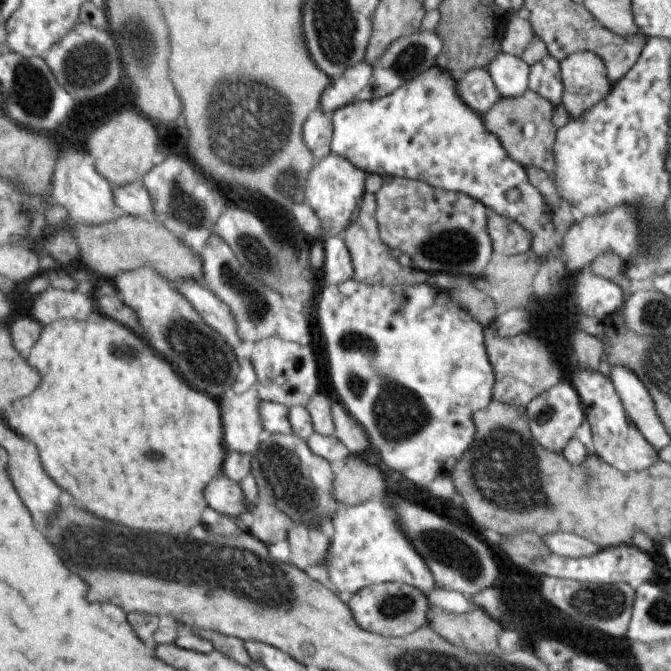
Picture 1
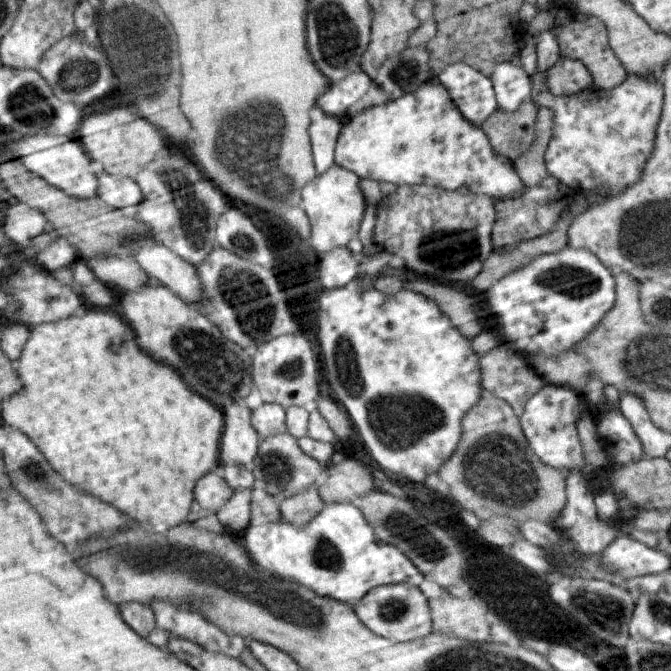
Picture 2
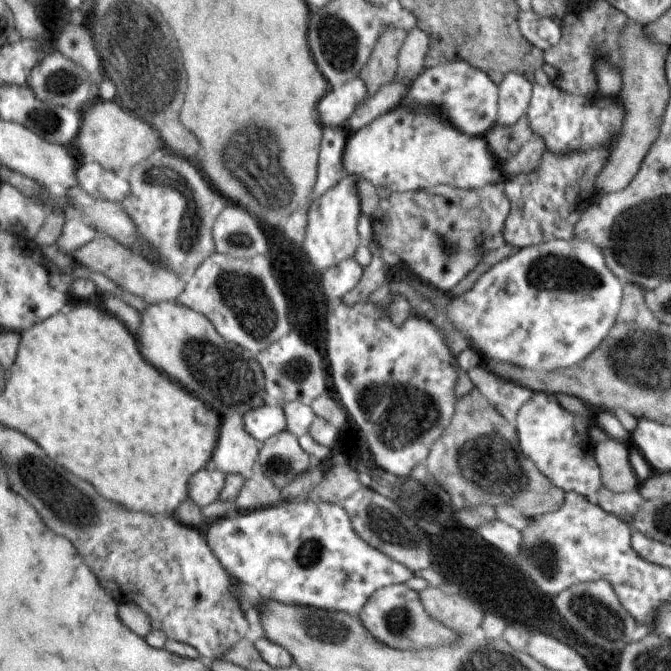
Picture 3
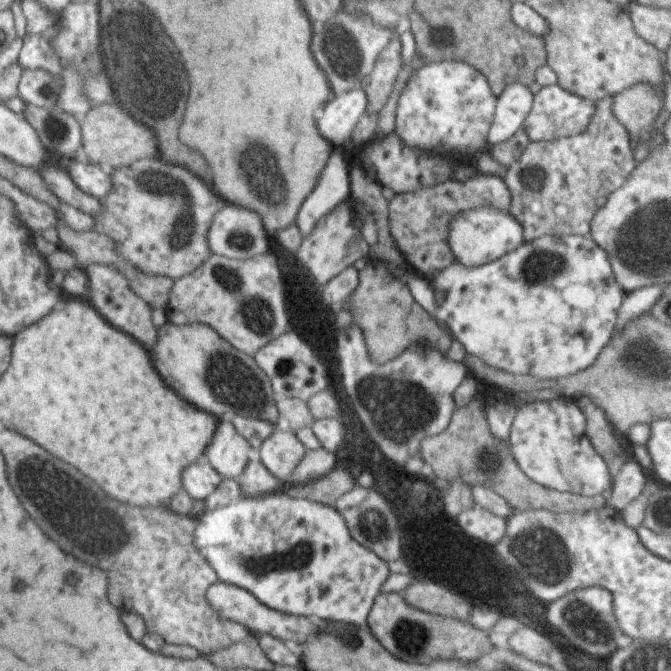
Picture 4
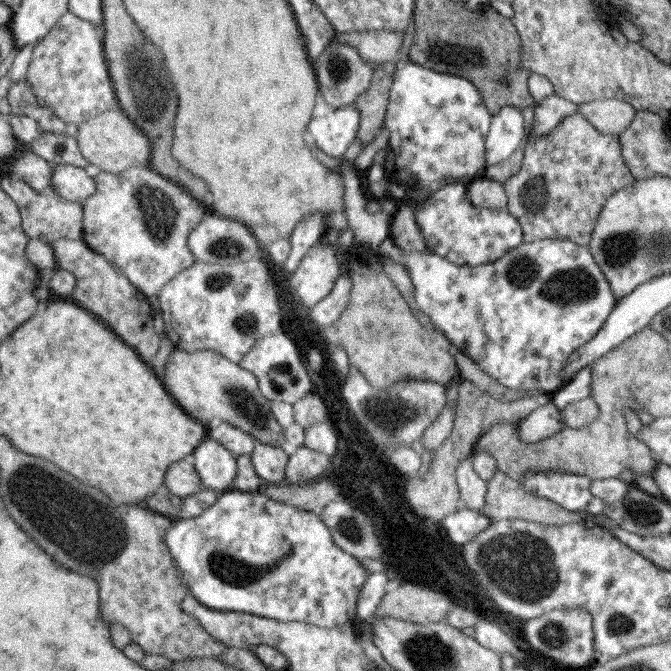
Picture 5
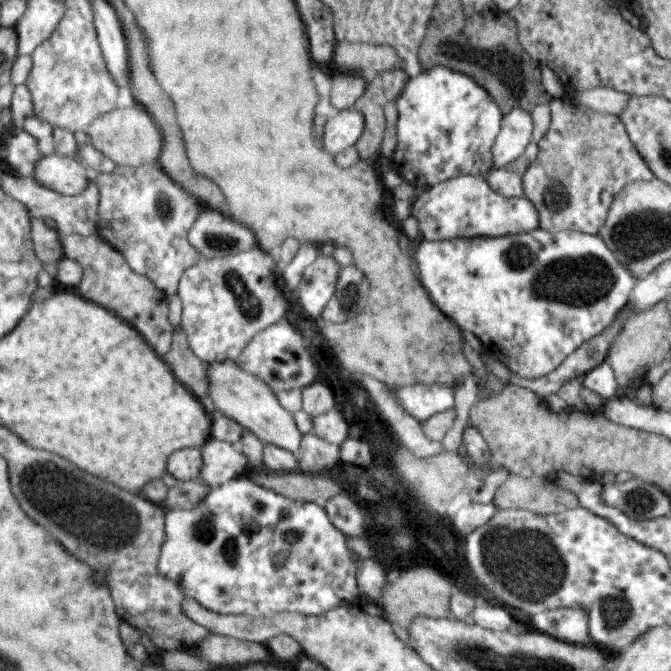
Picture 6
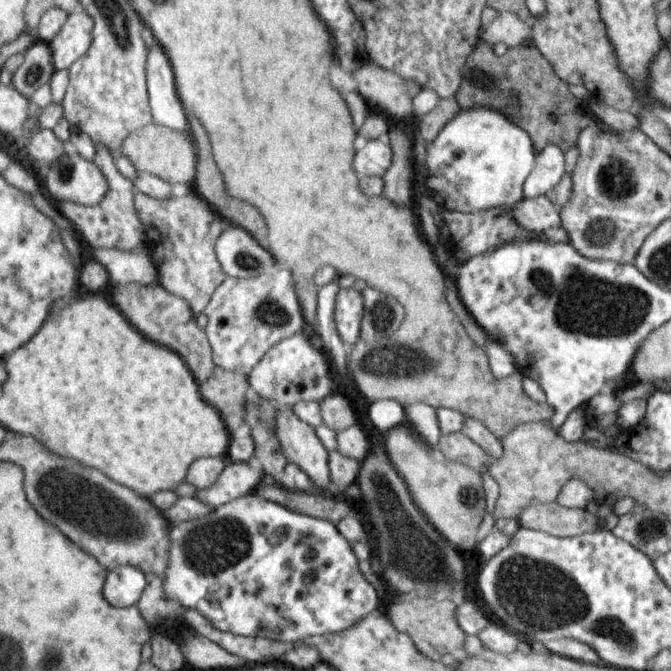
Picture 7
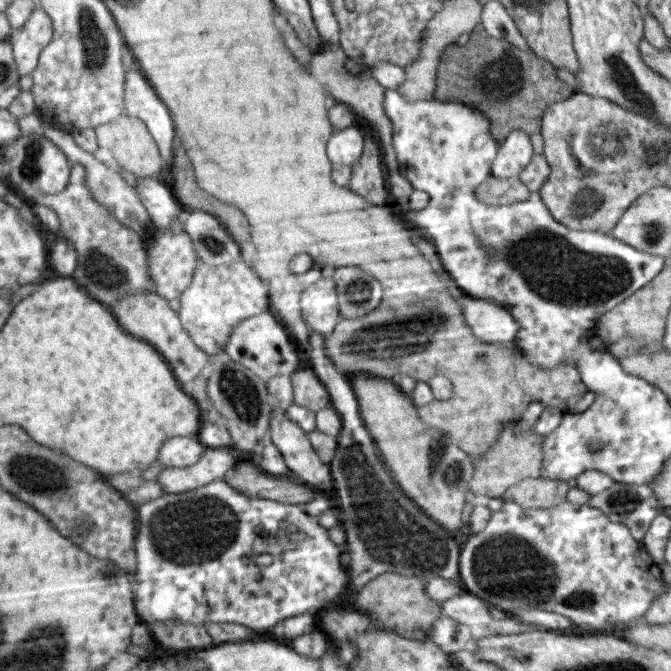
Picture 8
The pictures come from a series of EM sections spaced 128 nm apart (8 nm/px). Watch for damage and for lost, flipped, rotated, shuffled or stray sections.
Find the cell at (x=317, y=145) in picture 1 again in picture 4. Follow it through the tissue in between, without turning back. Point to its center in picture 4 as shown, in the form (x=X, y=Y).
(x=333, y=185)

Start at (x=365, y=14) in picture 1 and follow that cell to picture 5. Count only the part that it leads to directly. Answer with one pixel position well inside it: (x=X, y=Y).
(x=344, y=75)

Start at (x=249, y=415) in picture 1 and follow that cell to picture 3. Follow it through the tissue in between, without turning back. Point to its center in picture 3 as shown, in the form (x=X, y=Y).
(x=236, y=452)

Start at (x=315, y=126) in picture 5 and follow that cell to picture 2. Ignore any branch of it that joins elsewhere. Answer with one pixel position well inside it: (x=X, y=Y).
(x=336, y=102)

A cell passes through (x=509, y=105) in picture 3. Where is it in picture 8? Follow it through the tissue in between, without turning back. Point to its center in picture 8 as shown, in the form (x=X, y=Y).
(x=516, y=150)

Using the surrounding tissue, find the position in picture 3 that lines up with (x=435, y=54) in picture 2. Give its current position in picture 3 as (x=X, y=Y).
(x=435, y=54)

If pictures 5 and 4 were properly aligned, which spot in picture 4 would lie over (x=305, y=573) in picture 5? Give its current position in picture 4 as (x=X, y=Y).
(x=316, y=565)

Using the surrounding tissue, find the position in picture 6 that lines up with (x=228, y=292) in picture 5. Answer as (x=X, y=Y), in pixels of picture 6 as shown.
(x=237, y=285)

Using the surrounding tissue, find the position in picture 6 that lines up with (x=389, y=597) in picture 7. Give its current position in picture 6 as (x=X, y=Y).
(x=371, y=576)

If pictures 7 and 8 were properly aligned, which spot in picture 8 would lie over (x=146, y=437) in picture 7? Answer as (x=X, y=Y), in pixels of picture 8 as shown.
(x=123, y=424)

